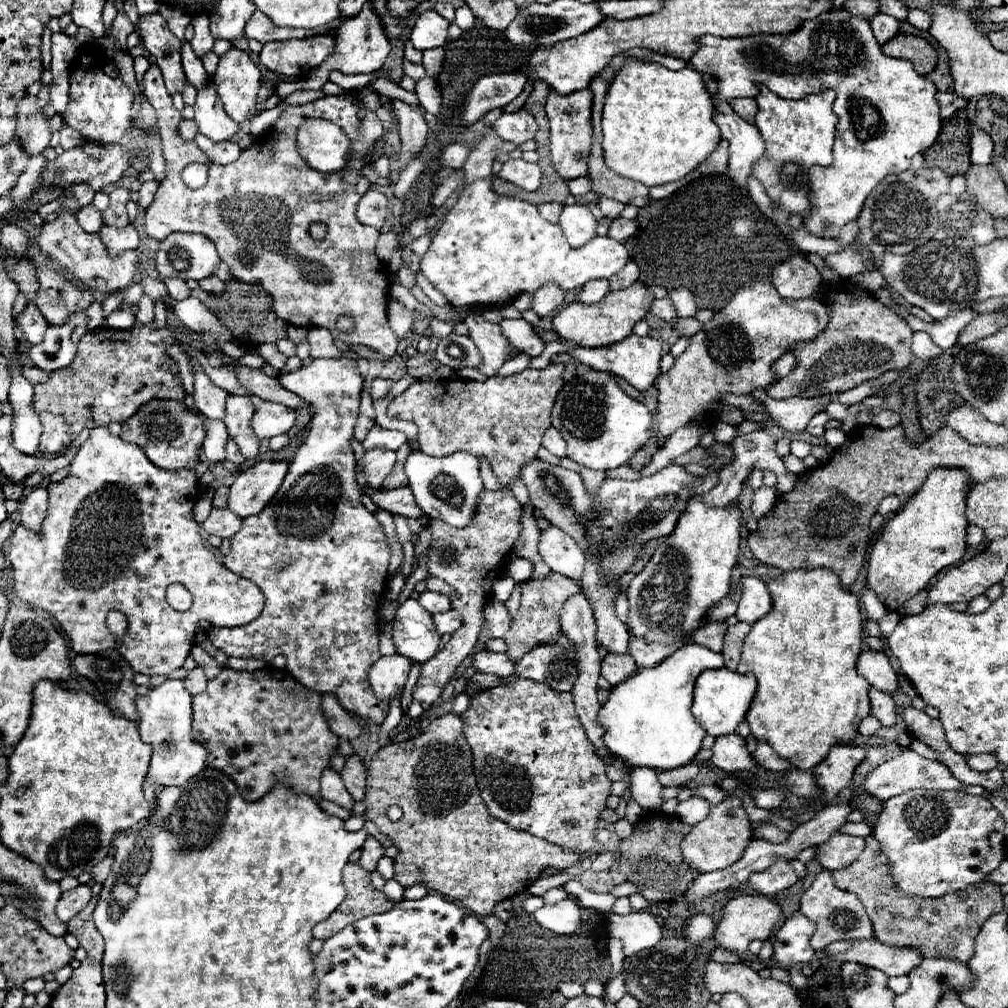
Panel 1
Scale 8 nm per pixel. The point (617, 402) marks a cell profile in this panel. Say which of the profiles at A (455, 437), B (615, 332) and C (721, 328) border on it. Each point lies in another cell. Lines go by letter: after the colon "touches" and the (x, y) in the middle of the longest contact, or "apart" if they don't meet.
A: touches (554, 402)
B: apart
C: touches (652, 425)

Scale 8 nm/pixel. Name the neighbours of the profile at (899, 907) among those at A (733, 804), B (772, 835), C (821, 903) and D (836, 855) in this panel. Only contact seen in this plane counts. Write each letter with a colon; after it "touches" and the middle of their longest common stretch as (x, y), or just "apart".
A: apart
B: apart
C: touches (859, 900)
D: touches (854, 860)

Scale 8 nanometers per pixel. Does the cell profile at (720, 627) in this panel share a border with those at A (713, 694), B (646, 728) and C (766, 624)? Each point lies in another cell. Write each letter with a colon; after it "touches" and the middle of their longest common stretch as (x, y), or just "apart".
A: apart
B: touches (704, 646)
C: apart

